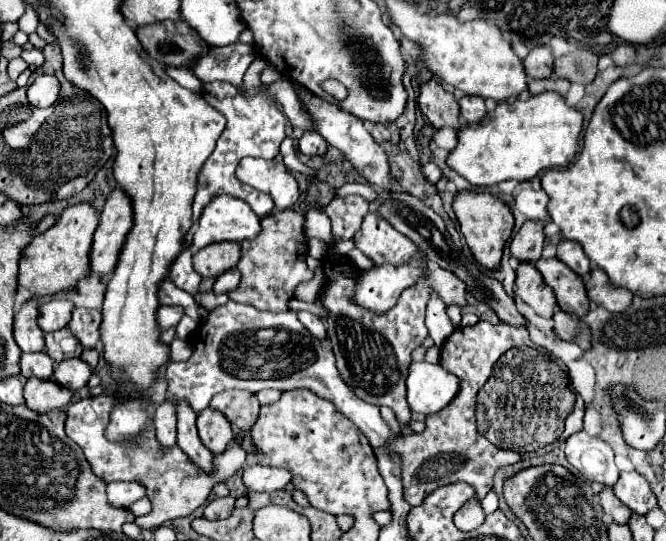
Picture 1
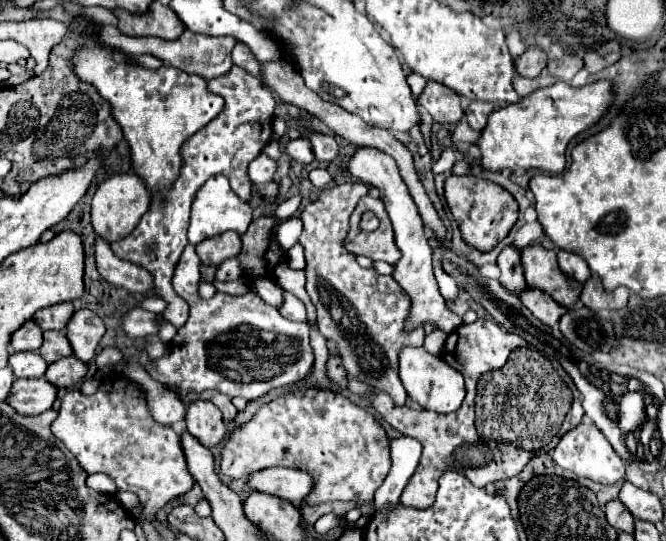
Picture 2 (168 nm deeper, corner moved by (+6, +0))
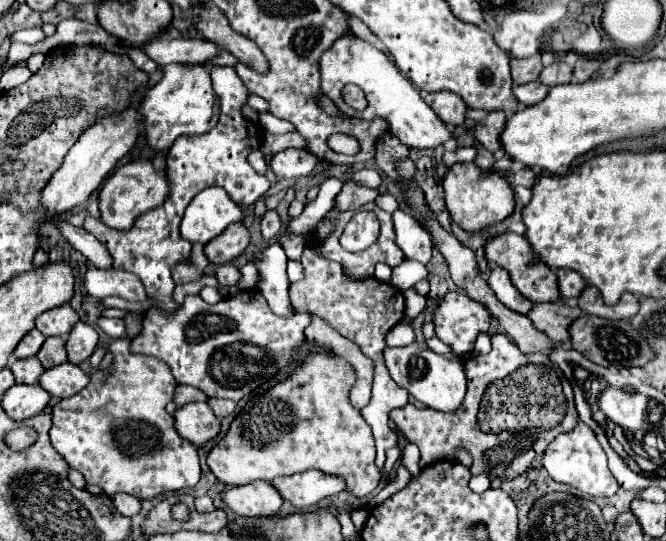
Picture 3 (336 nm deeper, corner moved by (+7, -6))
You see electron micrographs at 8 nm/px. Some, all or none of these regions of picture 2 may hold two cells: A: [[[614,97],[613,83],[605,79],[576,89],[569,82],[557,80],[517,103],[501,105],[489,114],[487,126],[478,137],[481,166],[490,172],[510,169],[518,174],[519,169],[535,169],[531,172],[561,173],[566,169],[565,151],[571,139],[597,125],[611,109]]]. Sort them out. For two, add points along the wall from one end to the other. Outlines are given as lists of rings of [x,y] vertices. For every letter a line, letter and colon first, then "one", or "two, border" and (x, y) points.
A: one

